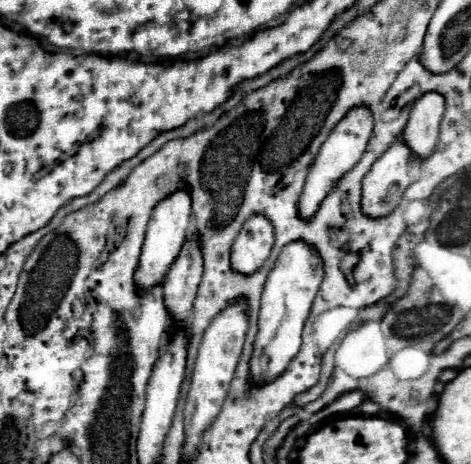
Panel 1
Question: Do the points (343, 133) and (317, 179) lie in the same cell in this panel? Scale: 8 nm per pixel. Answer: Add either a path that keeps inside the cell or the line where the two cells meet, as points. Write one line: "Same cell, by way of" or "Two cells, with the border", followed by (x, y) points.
Same cell, by way of (331, 156)

